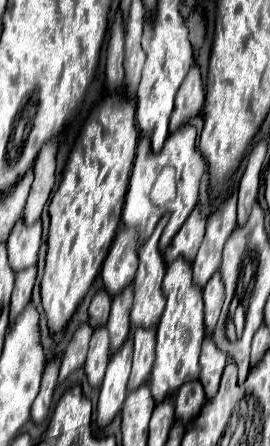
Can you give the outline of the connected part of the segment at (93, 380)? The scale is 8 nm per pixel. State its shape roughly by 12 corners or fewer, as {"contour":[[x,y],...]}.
{"contour":[[94,330],[84,364],[90,386],[100,386],[110,358],[108,330]]}

